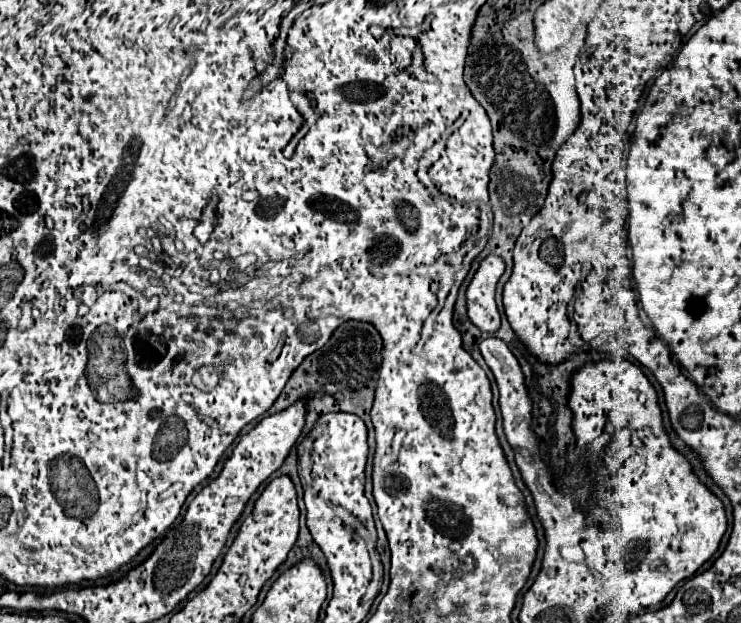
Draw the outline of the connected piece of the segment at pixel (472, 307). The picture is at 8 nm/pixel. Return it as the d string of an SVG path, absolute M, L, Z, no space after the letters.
M487 256L467 288L469 320L489 334L497 332L501 326L499 310L495 304L495 288L503 272L505 260L501 256Z

